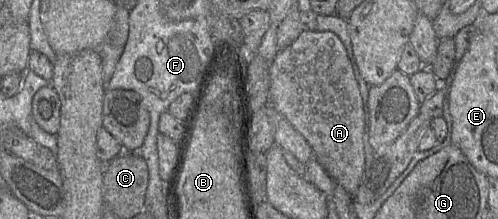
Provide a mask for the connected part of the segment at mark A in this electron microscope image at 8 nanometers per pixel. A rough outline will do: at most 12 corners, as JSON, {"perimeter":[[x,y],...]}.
{"perimeter":[[304,30],[269,64],[268,104],[353,195],[363,102],[339,37]]}

